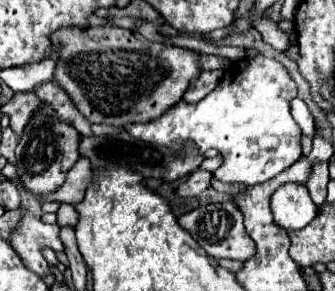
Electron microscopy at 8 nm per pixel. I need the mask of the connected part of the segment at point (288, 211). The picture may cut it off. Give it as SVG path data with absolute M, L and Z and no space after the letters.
M287 183L287 187L279 187L279 191L275 191L271 197L271 211L275 223L287 231L303 229L317 215L317 207L311 201L309 191L305 187L295 187L295 183Z

